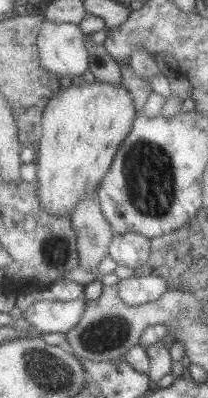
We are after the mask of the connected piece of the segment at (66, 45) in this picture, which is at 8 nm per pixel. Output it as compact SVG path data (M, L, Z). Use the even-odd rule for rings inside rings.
M45 20L37 37L40 65L56 77L76 77L89 68L86 34L75 23Z

